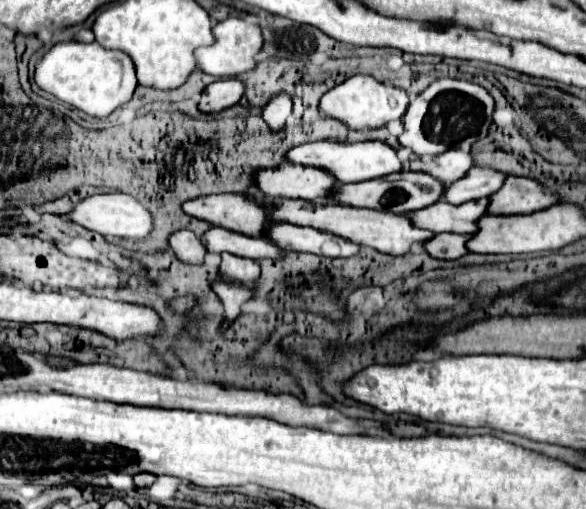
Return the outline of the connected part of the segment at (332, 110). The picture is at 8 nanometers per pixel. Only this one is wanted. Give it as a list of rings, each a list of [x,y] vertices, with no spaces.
[[[364,74],[344,80],[342,84],[334,86],[330,92],[326,92],[320,100],[320,110],[324,114],[346,122],[354,130],[360,126],[362,128],[382,128],[390,120],[402,118],[406,114],[406,108],[408,108],[408,92],[406,90],[386,86],[378,80],[374,80],[372,76],[364,76]]]

